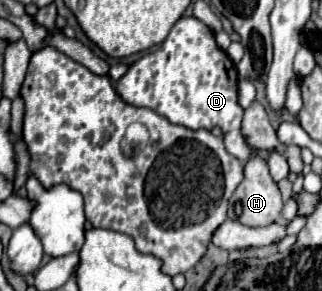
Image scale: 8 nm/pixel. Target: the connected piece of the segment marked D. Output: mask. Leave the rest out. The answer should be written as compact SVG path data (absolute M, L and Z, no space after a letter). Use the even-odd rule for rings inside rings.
M182 17L170 31L170 35L166 37L166 41L156 49L146 53L144 57L140 57L138 61L134 61L130 65L130 69L126 71L126 75L122 75L116 85L114 85L116 93L130 105L136 107L148 107L154 109L156 113L164 115L170 123L176 125L184 125L188 129L214 129L220 127L224 133L224 145L226 151L234 157L238 157L240 161L246 161L250 157L252 151L256 151L248 139L242 133L242 117L244 117L244 109L238 103L238 77L236 77L236 65L232 63L232 59L216 45L214 41L214 33L198 19L194 17Z

